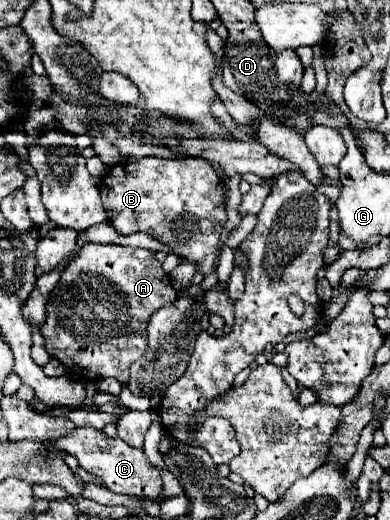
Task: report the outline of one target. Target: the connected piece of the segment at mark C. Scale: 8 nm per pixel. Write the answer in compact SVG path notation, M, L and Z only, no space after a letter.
M76 427L66 437L52 441L52 447L56 447L58 451L62 451L66 455L76 457L82 469L100 477L102 483L106 485L106 489L110 489L114 493L128 495L128 497L148 497L148 499L164 497L160 469L150 465L150 461L146 459L142 449L126 445L120 437L108 437L102 431L92 429L92 427Z

